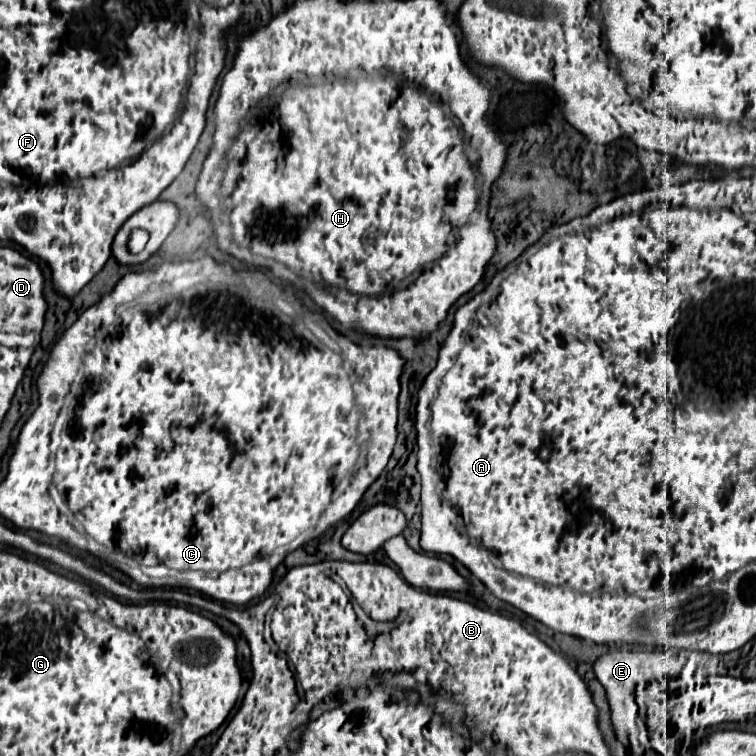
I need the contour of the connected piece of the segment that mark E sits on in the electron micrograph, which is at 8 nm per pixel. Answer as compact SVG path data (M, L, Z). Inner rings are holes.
M614 647L614 651L604 653L594 663L594 673L606 689L610 709L612 709L612 723L614 723L614 729L616 729L616 735L620 741L624 741L626 731L630 731L630 723L638 725L638 707L634 703L636 687L640 683L650 683L656 679L680 677L686 663L688 663L688 651L666 649L666 651L658 653L658 651L630 651L630 649L622 649L622 647Z

